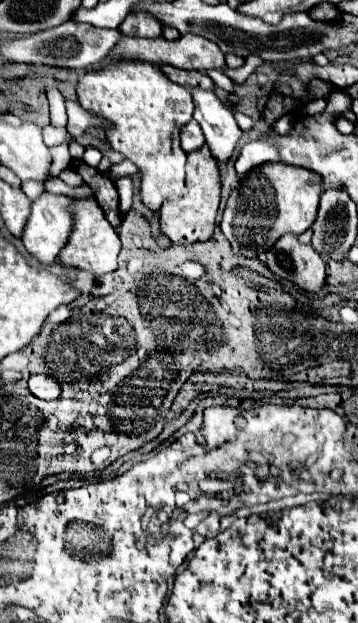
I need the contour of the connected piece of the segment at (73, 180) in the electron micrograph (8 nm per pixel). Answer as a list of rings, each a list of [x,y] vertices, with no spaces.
[[[65,168],[60,175],[60,179],[71,187],[78,187],[83,183],[81,176],[71,168]]]

